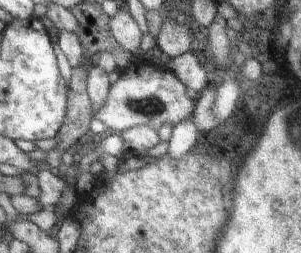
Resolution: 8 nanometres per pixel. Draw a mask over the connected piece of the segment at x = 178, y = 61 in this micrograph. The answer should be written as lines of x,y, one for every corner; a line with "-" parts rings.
186,52
174,57
166,68
174,73
174,76
188,89
193,97
208,85
201,63
191,53

